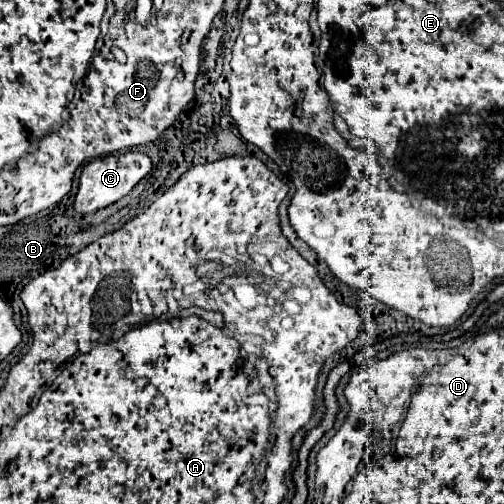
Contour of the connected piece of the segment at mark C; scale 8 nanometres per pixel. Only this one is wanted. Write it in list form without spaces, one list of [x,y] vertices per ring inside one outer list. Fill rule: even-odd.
[[[136,151],[114,153],[114,155],[106,155],[106,157],[92,159],[82,169],[80,187],[78,187],[78,193],[76,193],[74,209],[78,213],[96,213],[98,209],[104,209],[104,207],[116,203],[118,199],[122,199],[124,195],[128,195],[132,191],[132,187],[142,177],[146,177],[150,173],[150,169],[152,169],[150,157],[144,155],[144,153],[136,153]]]

